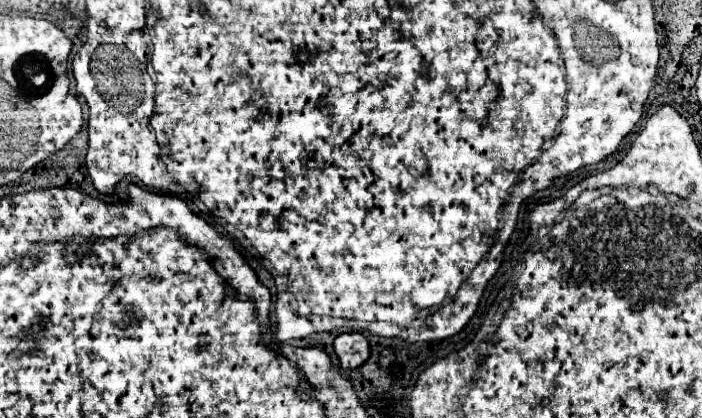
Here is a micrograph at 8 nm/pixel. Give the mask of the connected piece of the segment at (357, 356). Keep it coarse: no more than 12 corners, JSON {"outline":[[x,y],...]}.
{"outline":[[362,333],[334,339],[340,367],[352,369],[370,355]]}

